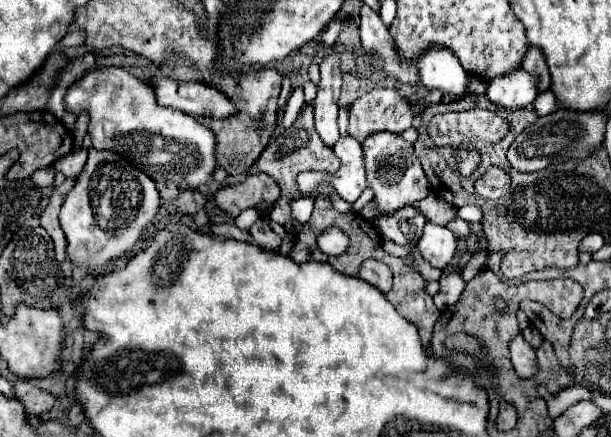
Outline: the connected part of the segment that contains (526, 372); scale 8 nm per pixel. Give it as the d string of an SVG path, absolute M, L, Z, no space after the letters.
M518 333L510 341L510 359L512 365L518 373L518 377L532 377L538 373L538 361L536 361L536 351L532 349L530 343L524 341L524 337Z

